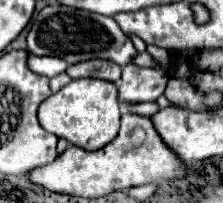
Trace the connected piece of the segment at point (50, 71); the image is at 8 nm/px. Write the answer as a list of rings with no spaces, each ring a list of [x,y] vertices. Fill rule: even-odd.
[[[30,54],[30,56],[32,58],[28,60],[28,66],[32,70],[36,70],[38,74],[48,76],[48,78],[52,78],[52,76],[56,76],[56,74],[60,74],[60,72],[64,72],[68,68],[68,64],[64,60],[60,60],[60,58],[50,58],[50,56],[40,58],[40,56],[34,56],[34,54]]]

